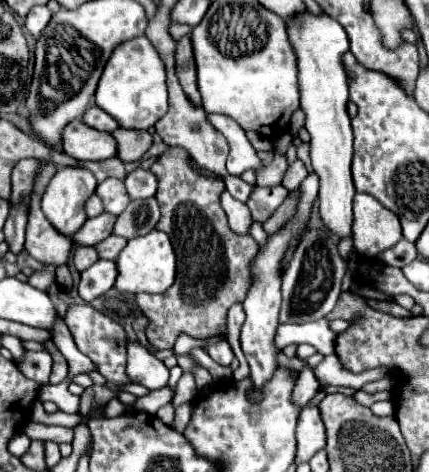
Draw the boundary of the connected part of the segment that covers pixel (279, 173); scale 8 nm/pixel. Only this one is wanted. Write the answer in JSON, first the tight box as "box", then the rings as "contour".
{"box":[258,154,288,188],"contour":[[[276,154],[274,162],[270,166],[262,166],[262,172],[258,172],[258,186],[272,188],[272,186],[282,184],[286,168],[288,168],[286,158],[282,154]]]}

